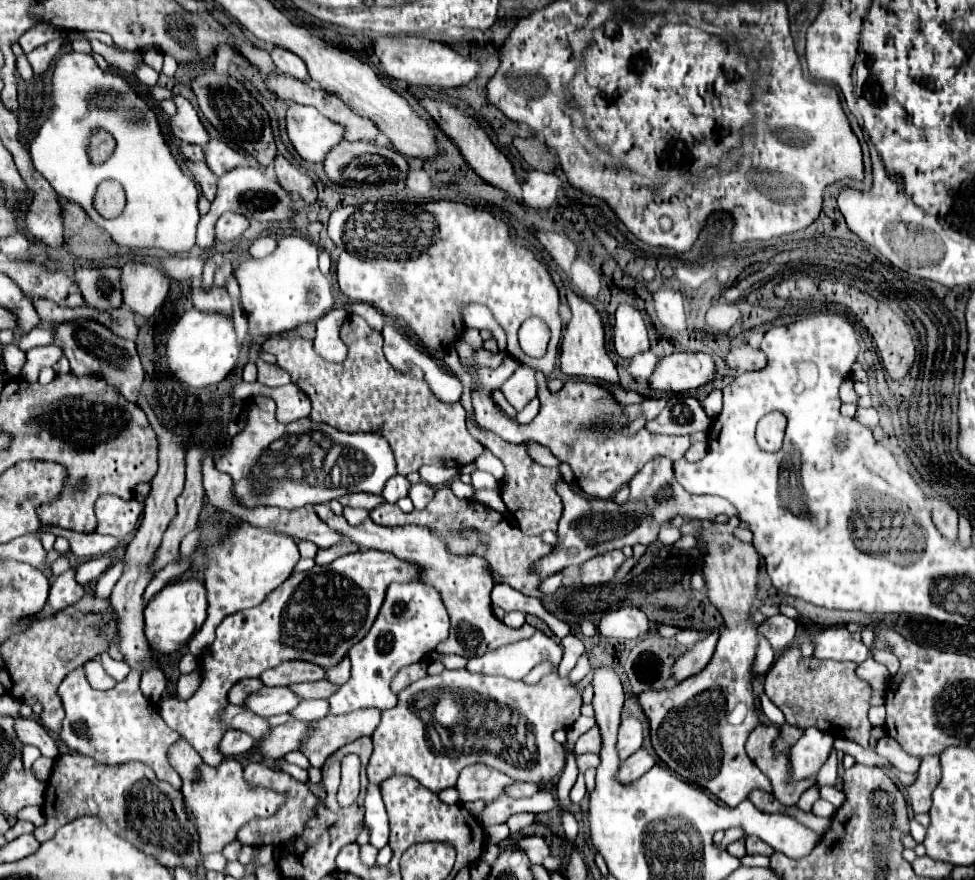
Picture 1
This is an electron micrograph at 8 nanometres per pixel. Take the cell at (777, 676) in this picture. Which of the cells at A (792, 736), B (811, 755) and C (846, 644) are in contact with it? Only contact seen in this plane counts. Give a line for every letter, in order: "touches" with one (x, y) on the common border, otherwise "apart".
A: touches (795, 725)
B: touches (821, 730)
C: touches (835, 660)

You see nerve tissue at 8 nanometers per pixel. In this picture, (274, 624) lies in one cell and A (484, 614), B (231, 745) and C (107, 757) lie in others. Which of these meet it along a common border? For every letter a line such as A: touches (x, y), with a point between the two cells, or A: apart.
A: touches (396, 557)
B: touches (219, 744)
C: touches (167, 723)

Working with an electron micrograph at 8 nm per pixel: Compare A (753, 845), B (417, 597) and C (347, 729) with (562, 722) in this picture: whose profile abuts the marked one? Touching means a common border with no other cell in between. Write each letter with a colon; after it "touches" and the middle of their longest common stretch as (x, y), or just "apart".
A: apart
B: touches (392, 706)
C: touches (378, 724)

